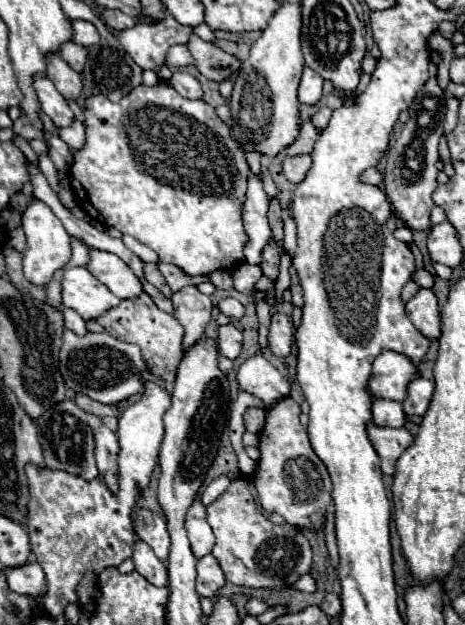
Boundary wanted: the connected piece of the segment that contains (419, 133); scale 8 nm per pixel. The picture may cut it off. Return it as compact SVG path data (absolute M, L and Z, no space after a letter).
M431 63L431 77L427 81L427 85L423 85L421 93L415 97L413 105L409 107L411 117L409 121L403 125L401 135L397 137L393 149L389 149L387 153L387 167L385 167L385 193L389 195L389 199L393 201L393 207L397 211L397 215L405 221L405 225L413 231L429 231L431 229L431 221L429 221L429 213L433 209L433 191L437 189L437 167L435 163L439 161L439 139L443 135L443 125L417 125L417 115L421 111L421 99L423 97L435 97L441 105L445 103L445 91L437 85L437 65Z

